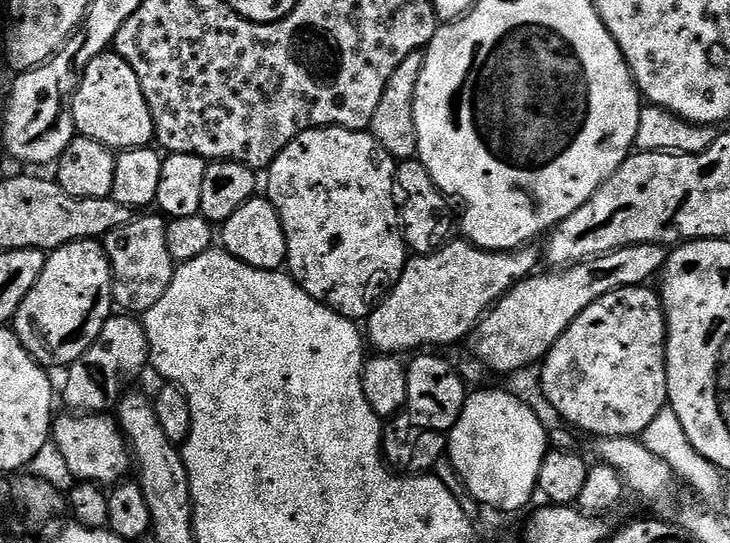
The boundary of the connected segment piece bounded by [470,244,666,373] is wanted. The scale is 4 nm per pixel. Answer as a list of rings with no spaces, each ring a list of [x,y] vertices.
[[[631,244],[629,248],[620,248],[595,260],[583,260],[570,268],[548,270],[545,276],[533,274],[513,286],[484,313],[483,320],[472,330],[471,355],[489,373],[520,372],[532,363],[535,365],[543,361],[554,342],[558,342],[570,322],[574,322],[574,318],[578,318],[586,306],[619,288],[647,285],[648,279],[663,269],[665,259],[665,249],[659,244]]]

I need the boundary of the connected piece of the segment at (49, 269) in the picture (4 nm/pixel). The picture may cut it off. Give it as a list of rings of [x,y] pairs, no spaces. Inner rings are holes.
[[[75,240],[66,246],[47,253],[48,261],[38,274],[38,282],[34,282],[34,290],[26,294],[22,306],[18,306],[18,314],[14,321],[16,337],[26,346],[26,350],[45,369],[67,369],[73,364],[102,334],[102,326],[114,314],[114,301],[112,299],[112,267],[110,258],[106,254],[100,240]]]

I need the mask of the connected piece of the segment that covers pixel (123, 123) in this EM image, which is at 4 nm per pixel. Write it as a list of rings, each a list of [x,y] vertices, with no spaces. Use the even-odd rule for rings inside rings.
[[[115,51],[103,52],[90,66],[86,66],[78,90],[72,99],[72,113],[77,133],[102,142],[113,150],[146,148],[153,143],[156,127],[150,106],[142,94],[138,74]]]

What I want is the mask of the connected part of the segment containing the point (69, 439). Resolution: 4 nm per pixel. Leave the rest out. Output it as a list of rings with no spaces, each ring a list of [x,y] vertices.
[[[108,414],[57,415],[54,420],[54,448],[60,451],[68,472],[80,482],[115,486],[130,472],[130,449],[120,425]]]

